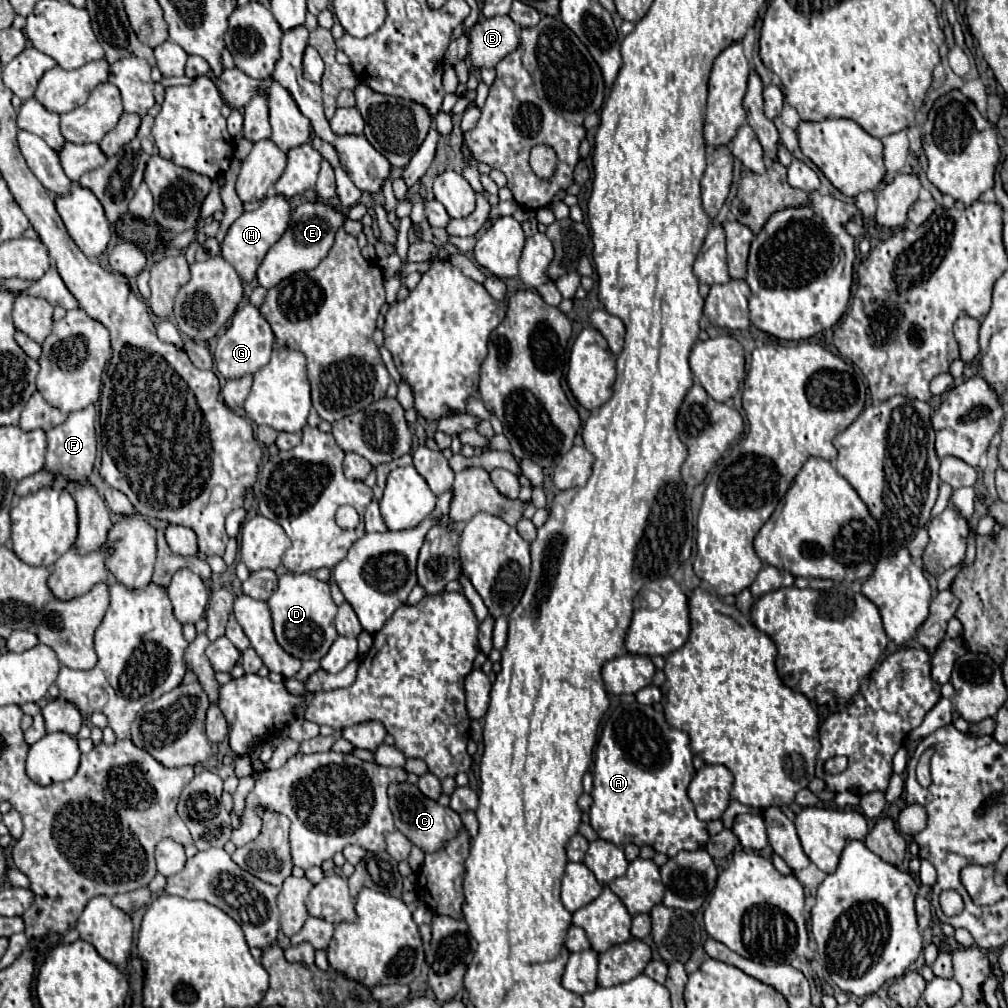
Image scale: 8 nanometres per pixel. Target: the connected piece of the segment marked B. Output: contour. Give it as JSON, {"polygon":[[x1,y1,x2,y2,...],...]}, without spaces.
{"polygon":[[509,16,481,18,467,34,467,54,475,68,495,68,509,52,519,46,521,26]]}

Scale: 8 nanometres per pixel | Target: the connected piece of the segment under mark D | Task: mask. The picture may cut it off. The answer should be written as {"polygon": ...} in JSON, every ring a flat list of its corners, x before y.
{"polygon":[[283,574,273,596,267,600,273,614,273,632,279,646,299,660,321,660,337,638,335,614,337,606,331,598,327,582,309,574]]}

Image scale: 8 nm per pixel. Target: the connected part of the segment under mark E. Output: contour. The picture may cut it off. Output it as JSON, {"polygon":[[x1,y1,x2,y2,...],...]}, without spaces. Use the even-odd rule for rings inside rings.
{"polygon":[[303,202,297,210,293,210,291,224,289,224,287,232,273,244,273,248,269,248,267,256,263,258,263,262,257,270,259,286,273,288,283,278,287,278,289,274,295,274,295,272,301,272,301,270,313,270,313,266,317,266,319,260,325,258,325,254,333,246,335,232,343,226,343,222,345,222,343,214,337,212,333,206]]}

